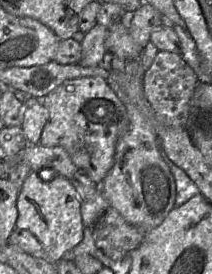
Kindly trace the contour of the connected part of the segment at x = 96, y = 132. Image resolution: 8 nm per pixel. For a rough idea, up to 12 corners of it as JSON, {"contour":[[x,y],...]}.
{"contour":[[105,79],[42,98],[39,144],[62,147],[101,183],[129,125]]}

